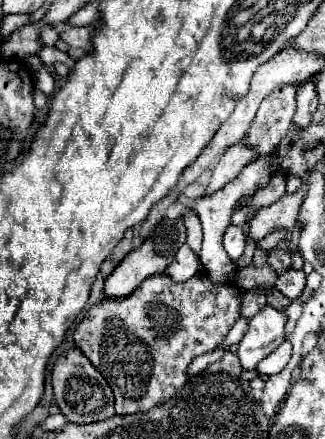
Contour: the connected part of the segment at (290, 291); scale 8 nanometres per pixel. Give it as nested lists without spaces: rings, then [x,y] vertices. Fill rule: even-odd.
[[[288,269],[275,282],[275,287],[291,300],[298,298],[306,286],[306,274],[303,270]]]

